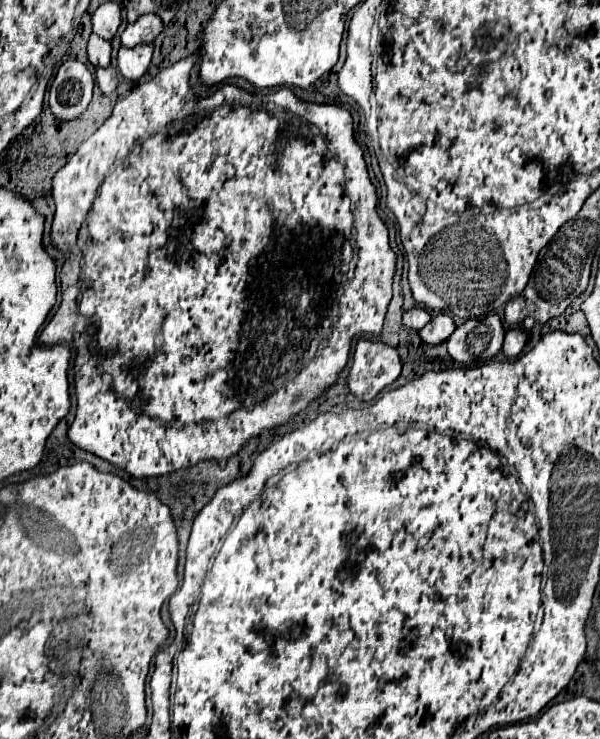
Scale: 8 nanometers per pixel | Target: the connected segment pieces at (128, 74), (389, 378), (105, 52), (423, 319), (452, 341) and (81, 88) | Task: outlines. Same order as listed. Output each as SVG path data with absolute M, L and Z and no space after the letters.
M139 44L133 48L121 46L119 54L117 54L117 66L127 80L135 82L147 72L147 66L151 62L151 54L153 54L151 44Z
M359 338L355 344L353 364L345 378L347 390L369 402L373 400L385 386L393 384L401 374L401 360L395 348L383 342L371 342Z
M91 34L89 44L87 44L87 54L89 54L89 62L93 66L109 66L111 42L99 38L97 34Z
M411 308L403 314L403 324L413 330L421 330L431 320L431 314L423 308Z
M497 314L473 318L461 324L447 340L451 358L465 366L479 366L491 360L503 344L505 328Z
M79 60L63 62L49 90L51 112L59 120L73 120L81 116L91 102L93 84L95 84L93 74L87 70L83 62Z

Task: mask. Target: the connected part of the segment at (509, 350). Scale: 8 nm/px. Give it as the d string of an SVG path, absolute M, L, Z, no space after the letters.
M511 328L505 336L505 344L503 344L503 354L507 358L515 358L521 354L523 346L527 342L527 332L523 328Z

